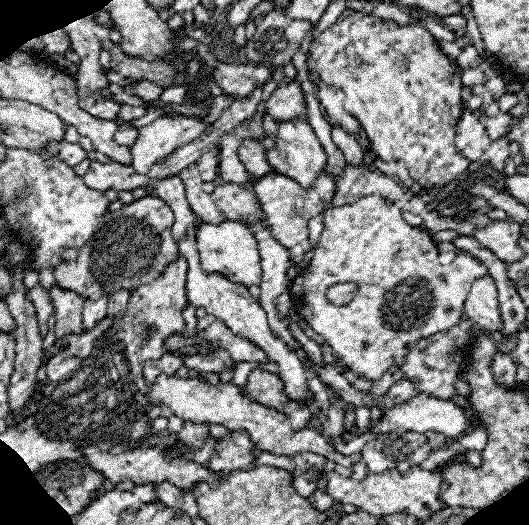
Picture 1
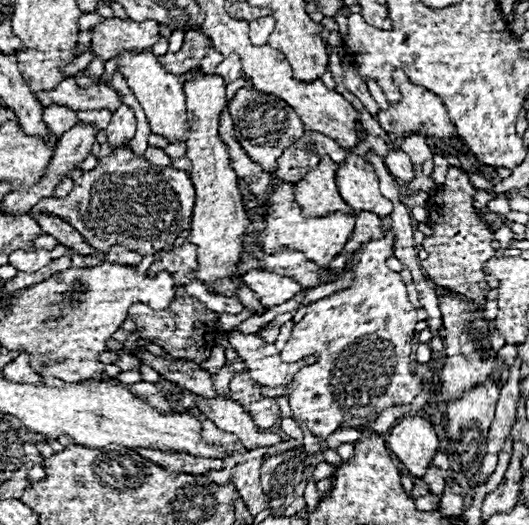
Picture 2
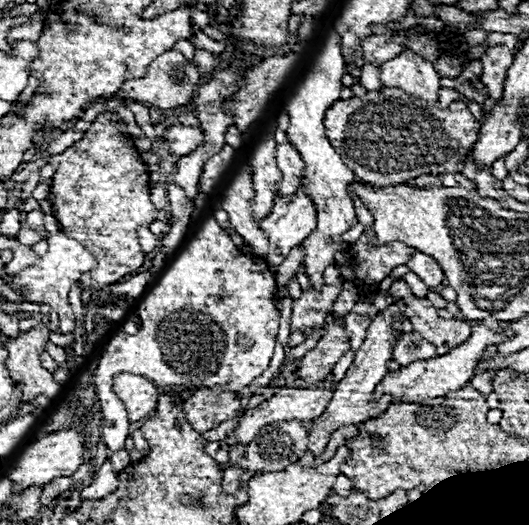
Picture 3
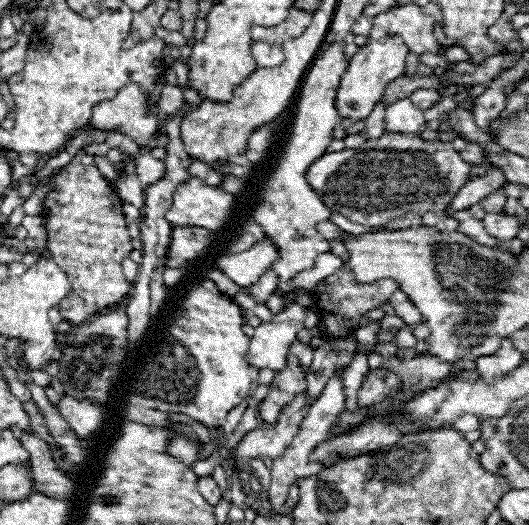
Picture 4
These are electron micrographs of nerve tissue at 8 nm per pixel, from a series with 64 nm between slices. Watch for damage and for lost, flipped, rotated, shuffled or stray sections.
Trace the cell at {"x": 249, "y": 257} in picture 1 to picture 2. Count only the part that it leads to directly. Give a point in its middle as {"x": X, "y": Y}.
{"x": 276, "y": 292}

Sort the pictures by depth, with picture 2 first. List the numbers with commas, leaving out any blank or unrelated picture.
2, 4, 3, 1

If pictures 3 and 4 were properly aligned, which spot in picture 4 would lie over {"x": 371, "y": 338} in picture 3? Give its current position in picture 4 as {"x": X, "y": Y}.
{"x": 334, "y": 378}

